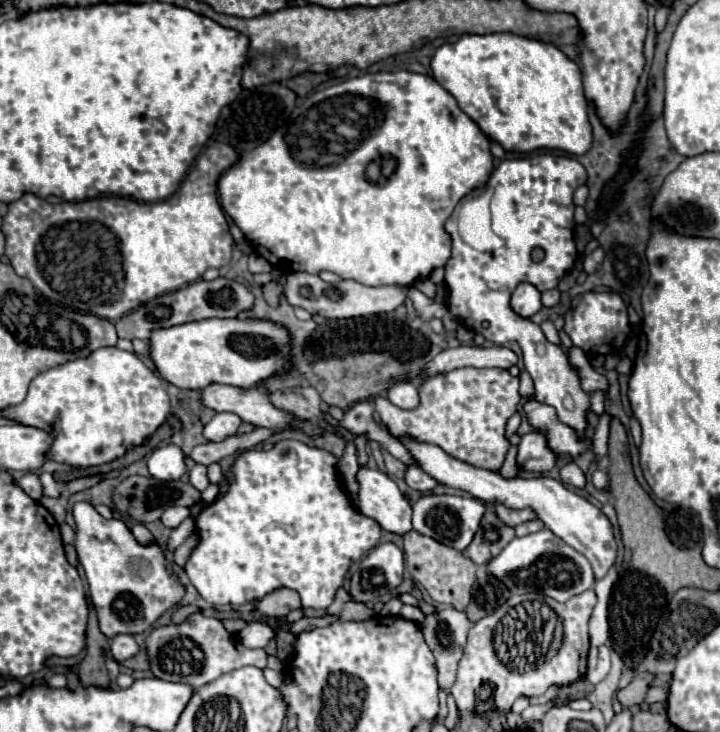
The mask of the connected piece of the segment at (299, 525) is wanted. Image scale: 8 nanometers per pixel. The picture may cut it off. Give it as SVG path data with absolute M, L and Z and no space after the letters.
M280 440L278 444L274 444L272 450L248 450L244 452L232 466L232 480L230 480L230 490L226 496L218 498L216 504L208 506L206 510L200 512L200 516L196 518L196 530L200 534L200 544L194 548L194 552L190 554L184 570L190 578L190 582L196 586L196 590L200 592L200 596L210 602L210 604L246 604L246 602L254 602L262 596L266 596L266 592L272 592L276 588L292 588L300 594L302 598L302 606L304 608L328 608L334 600L334 592L344 584L344 574L348 572L348 568L360 560L368 550L372 550L376 546L376 540L380 536L380 528L376 526L376 522L364 514L360 514L358 510L354 510L348 504L348 498L342 490L340 478L338 478L338 470L336 470L336 456L332 456L326 450L308 446L300 440Z

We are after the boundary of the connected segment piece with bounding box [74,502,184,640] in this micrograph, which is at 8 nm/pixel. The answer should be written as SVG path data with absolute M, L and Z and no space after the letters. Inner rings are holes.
M88 502L74 504L74 520L76 520L76 542L74 542L74 546L78 552L80 564L86 572L88 590L90 590L90 596L92 596L92 602L96 606L98 620L100 620L100 630L108 640L112 636L118 636L118 634L142 634L142 632L146 632L148 628L152 628L152 624L166 610L170 610L172 606L178 606L182 602L184 586L178 580L178 576L168 570L164 548L160 546L160 542L156 538L150 544L140 544L122 520L102 518L94 510L94 506Z

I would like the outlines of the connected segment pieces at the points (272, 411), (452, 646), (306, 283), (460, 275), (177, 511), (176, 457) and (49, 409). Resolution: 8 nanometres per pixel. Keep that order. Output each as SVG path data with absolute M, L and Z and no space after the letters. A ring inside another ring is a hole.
M208 384L200 392L200 404L214 412L234 412L244 422L254 424L256 428L276 426L284 428L294 420L292 414L284 414L284 410L276 410L272 402L268 402L268 394L258 388L236 388L226 384Z
M456 608L438 610L436 614L426 616L424 624L420 624L426 644L436 658L440 690L450 690L456 680L458 662L462 658L462 648L470 626L472 622L468 616Z
M288 272L284 284L284 298L290 306L308 310L310 314L320 314L326 319L360 318L380 312L392 312L408 298L408 288L404 286L364 286L356 280L340 280L338 284L328 284L320 276L308 272Z
M538 154L538 156L530 156L530 158L516 158L516 160L502 160L500 166L492 172L488 186L494 188L492 194L492 202L490 202L490 212L492 212L492 230L494 234L498 234L504 240L504 246L492 252L478 252L474 248L470 248L460 232L458 232L458 224L456 220L450 216L446 220L446 232L452 236L452 256L446 262L446 284L450 290L450 298L448 298L448 308L454 314L454 318L468 326L470 330L474 330L476 334L482 334L486 340L494 342L496 340L514 340L520 344L522 354L524 354L524 366L528 370L528 374L534 380L534 396L540 402L548 402L550 406L556 408L556 412L560 414L560 420L568 426L572 426L574 430L584 430L584 414L590 408L590 396L580 388L580 376L578 372L568 364L568 356L566 352L548 342L546 336L542 334L540 326L536 322L532 322L530 318L522 318L518 316L512 308L510 308L510 294L514 292L514 288L520 282L529 282L534 284L540 292L554 289L558 286L560 278L568 272L568 268L574 266L576 260L576 244L574 244L574 202L572 202L572 194L574 190L586 182L586 168L568 156L560 156L560 154ZM534 248L542 248L544 250L544 258L540 262L532 260L532 250ZM482 322L490 322L488 328L482 326ZM566 398L572 398L572 408L564 406Z
M170 506L164 514L162 514L162 522L164 522L164 526L168 526L168 528L176 528L180 522L184 522L186 518L190 516L190 510L188 508L184 508L184 506Z
M174 444L156 448L148 460L148 470L160 480L180 480L186 474L184 452Z
M100 348L88 358L38 374L22 404L6 408L4 416L26 426L40 426L56 436L48 460L90 468L124 456L162 426L170 412L166 382L136 354L120 348Z

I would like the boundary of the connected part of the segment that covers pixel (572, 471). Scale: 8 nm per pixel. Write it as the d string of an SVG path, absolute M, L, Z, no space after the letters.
M566 462L562 466L562 470L560 470L560 476L562 476L564 484L576 486L576 488L584 488L586 486L586 476L574 462Z

